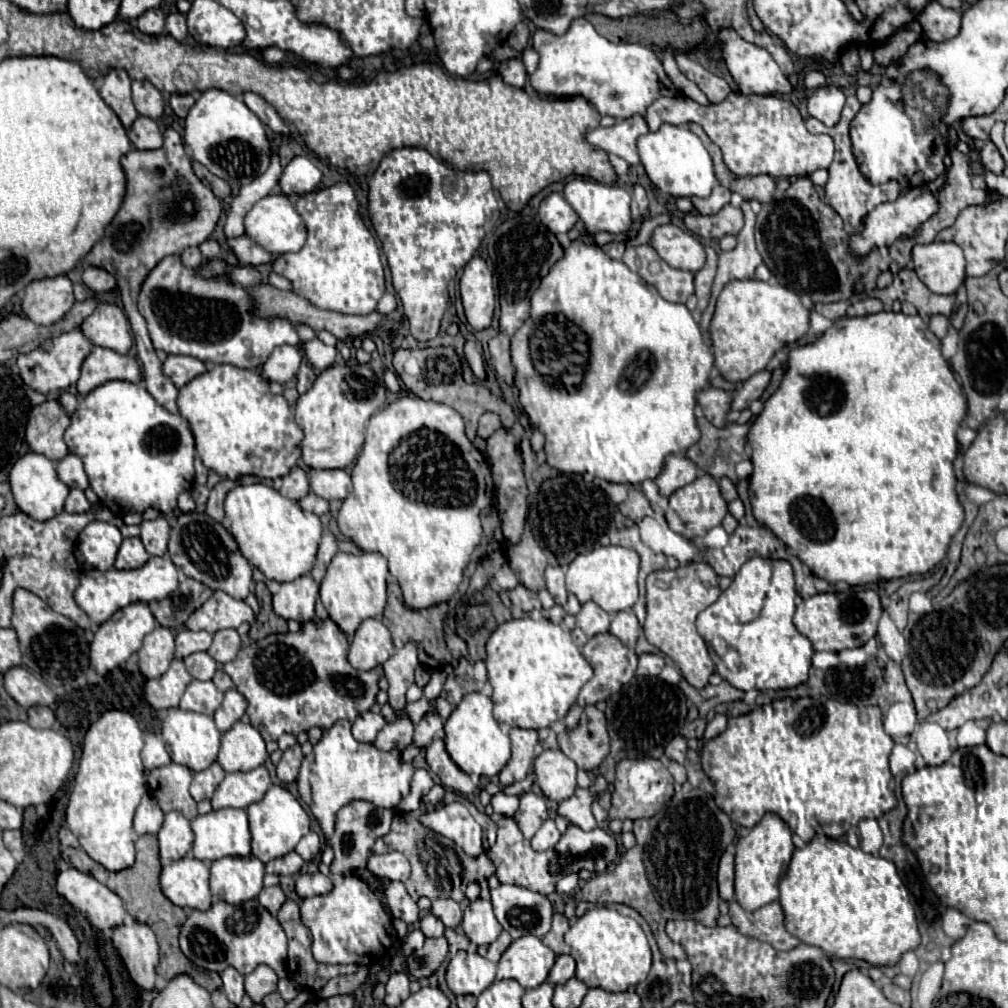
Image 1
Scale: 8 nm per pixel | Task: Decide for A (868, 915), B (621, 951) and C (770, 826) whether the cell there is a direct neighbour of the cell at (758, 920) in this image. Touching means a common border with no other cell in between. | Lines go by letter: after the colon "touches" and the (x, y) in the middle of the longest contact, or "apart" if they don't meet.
A: touches (784, 923)
B: apart
C: touches (755, 909)

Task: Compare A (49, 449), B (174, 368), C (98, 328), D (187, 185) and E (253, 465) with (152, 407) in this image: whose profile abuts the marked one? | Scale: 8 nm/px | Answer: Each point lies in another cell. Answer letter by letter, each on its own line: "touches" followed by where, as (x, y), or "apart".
A: touches (63, 435)
B: apart
C: apart
D: touches (156, 400)
E: touches (190, 431)

